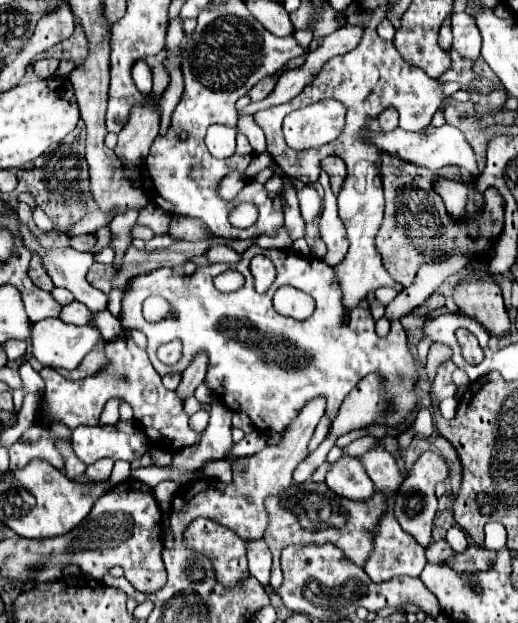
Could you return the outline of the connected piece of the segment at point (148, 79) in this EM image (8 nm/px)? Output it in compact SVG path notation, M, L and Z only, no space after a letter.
M139 59L132 66L132 80L134 80L136 88L142 94L150 94L150 90L152 90L152 76L150 76L150 68L148 68L148 64L144 60Z

